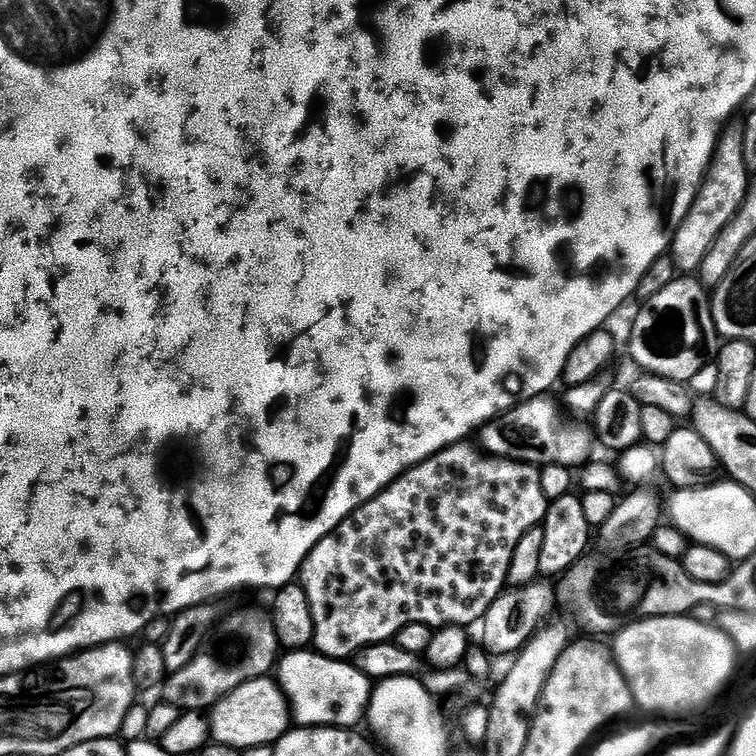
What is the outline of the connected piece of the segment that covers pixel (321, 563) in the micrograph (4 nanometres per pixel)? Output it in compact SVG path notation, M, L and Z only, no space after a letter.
M472 442L449 444L438 454L403 472L393 484L388 485L372 500L366 501L329 536L322 538L322 542L318 542L312 553L304 559L304 567L298 573L298 580L306 590L306 598L310 602L310 614L314 618L312 639L315 651L322 656L330 657L331 660L348 660L363 652L369 644L395 641L402 626L429 624L434 630L439 630L449 626L469 626L468 624L474 623L475 620L476 623L483 621L486 610L490 610L492 603L498 599L501 592L505 591L508 573L513 569L512 559L518 542L522 542L522 538L531 528L543 525L549 503L542 490L542 478L537 465L519 464L516 460L491 457Z

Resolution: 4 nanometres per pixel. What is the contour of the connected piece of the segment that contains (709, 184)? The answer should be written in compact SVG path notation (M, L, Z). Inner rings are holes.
M725 131L720 137L716 147L716 155L712 166L705 177L704 185L700 188L700 195L696 197L682 226L676 232L675 247L680 247L678 255L679 267L685 268L685 273L692 274L706 258L712 244L715 243L718 234L740 213L744 207L744 201L748 197L750 182L748 182L750 165L746 162L744 153L743 131ZM693 271L693 272L692 272Z

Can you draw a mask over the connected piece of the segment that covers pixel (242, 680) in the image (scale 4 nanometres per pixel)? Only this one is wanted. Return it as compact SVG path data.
M267 611L236 612L216 629L211 629L206 643L182 670L171 673L162 685L163 699L181 710L210 710L238 686L267 677L277 667L282 645L271 615Z

